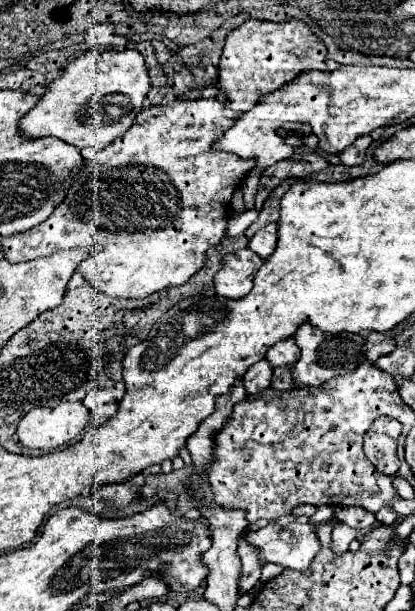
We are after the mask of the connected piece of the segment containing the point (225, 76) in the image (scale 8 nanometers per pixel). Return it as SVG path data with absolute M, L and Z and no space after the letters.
M290 18L286 22L268 22L268 20L246 20L240 28L234 28L226 36L226 44L220 56L218 78L220 86L228 92L230 108L248 112L264 96L284 88L302 72L316 68L326 70L326 46L312 34L310 26L302 20Z

